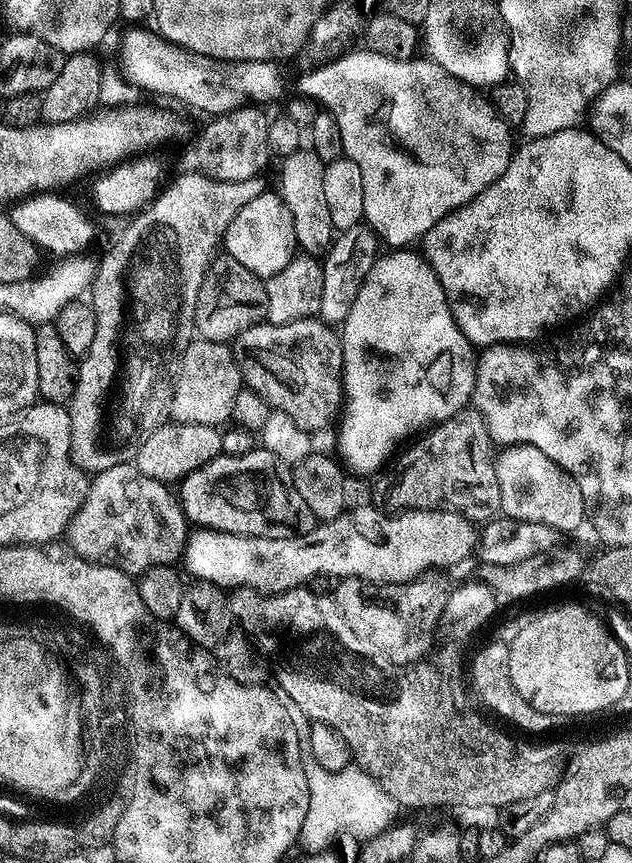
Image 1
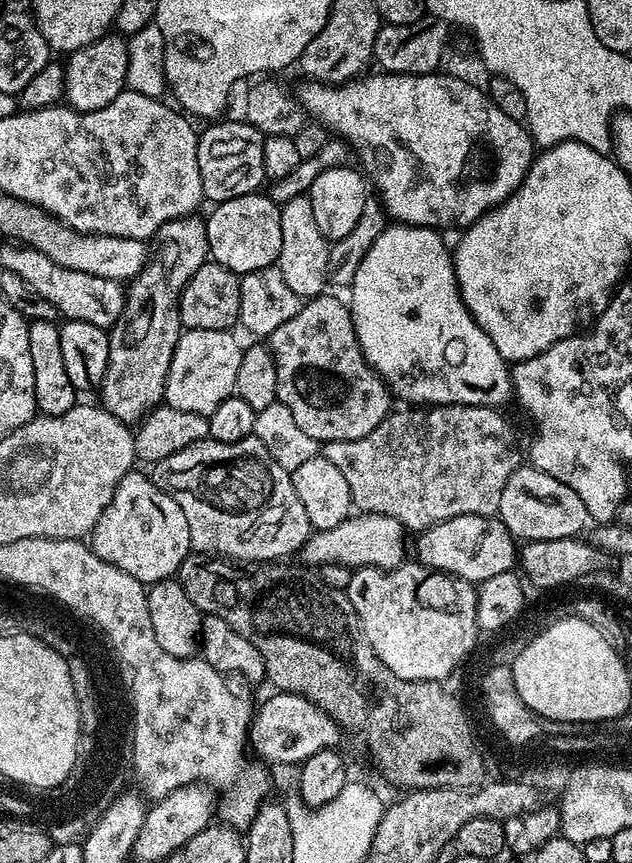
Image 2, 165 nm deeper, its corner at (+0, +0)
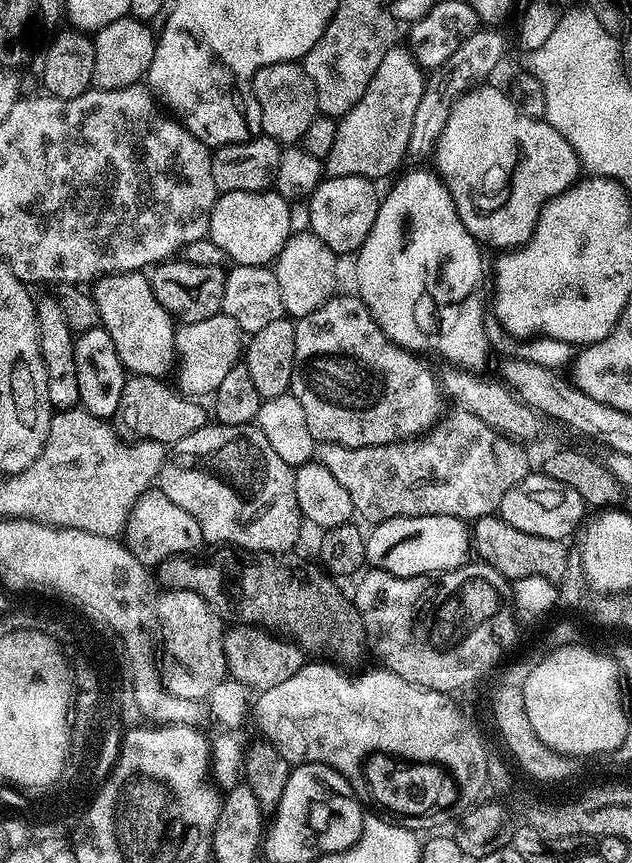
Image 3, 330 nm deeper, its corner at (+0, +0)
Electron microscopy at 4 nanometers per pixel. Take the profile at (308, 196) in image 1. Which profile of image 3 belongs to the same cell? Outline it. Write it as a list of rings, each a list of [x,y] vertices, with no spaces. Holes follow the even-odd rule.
[[[310,230],[293,231],[274,261],[278,290],[282,290],[282,306],[289,317],[299,318],[314,314],[318,306],[331,300],[338,285],[338,256]]]

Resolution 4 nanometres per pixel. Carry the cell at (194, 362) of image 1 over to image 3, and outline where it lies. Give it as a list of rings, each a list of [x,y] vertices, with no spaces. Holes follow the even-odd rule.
[[[221,314],[210,318],[202,318],[202,322],[180,324],[176,329],[176,360],[178,361],[178,367],[174,372],[174,377],[176,376],[177,380],[175,380],[175,383],[178,385],[179,391],[189,398],[211,397],[215,393],[216,387],[222,383],[222,378],[226,378],[226,374],[230,374],[230,370],[238,363],[241,356],[242,333],[238,322],[234,322],[234,318]]]

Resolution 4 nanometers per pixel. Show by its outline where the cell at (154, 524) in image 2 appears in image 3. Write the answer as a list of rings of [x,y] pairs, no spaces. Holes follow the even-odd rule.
[[[159,490],[143,492],[138,502],[134,502],[134,510],[130,510],[130,518],[124,527],[122,540],[130,554],[138,558],[138,562],[149,566],[158,566],[171,556],[199,553],[205,543],[194,514],[182,510],[182,506],[174,506],[174,502],[170,502],[170,498],[166,498],[166,494]]]

